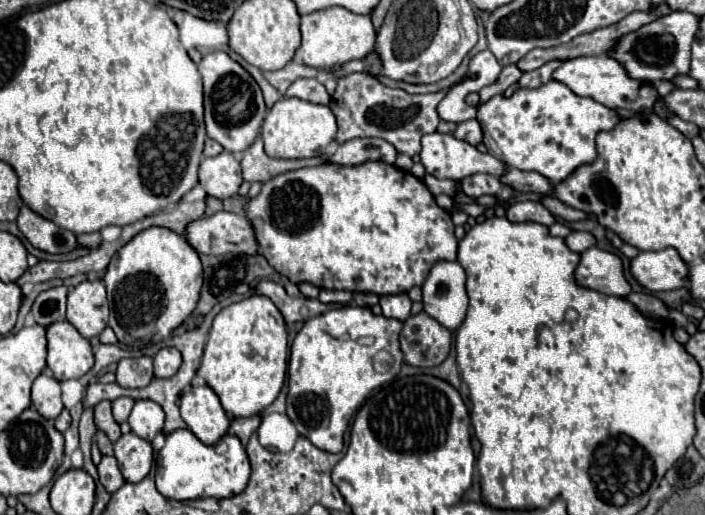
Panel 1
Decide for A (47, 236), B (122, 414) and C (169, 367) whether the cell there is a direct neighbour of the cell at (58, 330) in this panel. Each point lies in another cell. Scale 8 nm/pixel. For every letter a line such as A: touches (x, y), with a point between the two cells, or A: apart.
A: apart
B: apart
C: apart

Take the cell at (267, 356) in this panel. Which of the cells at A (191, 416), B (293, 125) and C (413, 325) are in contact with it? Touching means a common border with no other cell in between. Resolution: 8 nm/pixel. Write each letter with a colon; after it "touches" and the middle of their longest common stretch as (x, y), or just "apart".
A: touches (219, 399)
B: apart
C: apart

